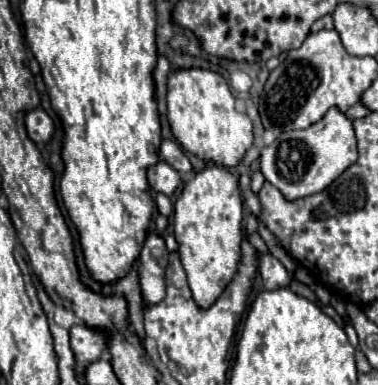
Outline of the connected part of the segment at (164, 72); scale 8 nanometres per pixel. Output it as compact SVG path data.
M159 56L155 67L154 81L156 85L156 97L158 111L161 115L165 115L167 111L166 94L167 94L167 78L171 71L170 63L164 56Z

